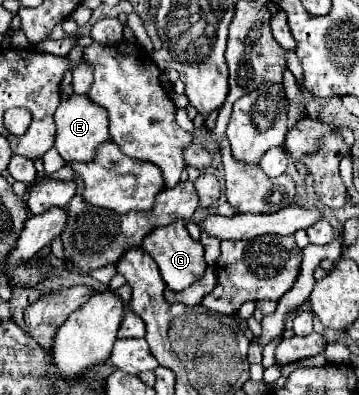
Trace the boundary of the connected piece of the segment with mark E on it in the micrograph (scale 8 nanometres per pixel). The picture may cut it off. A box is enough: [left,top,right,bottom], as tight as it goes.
[55,93,109,161]

